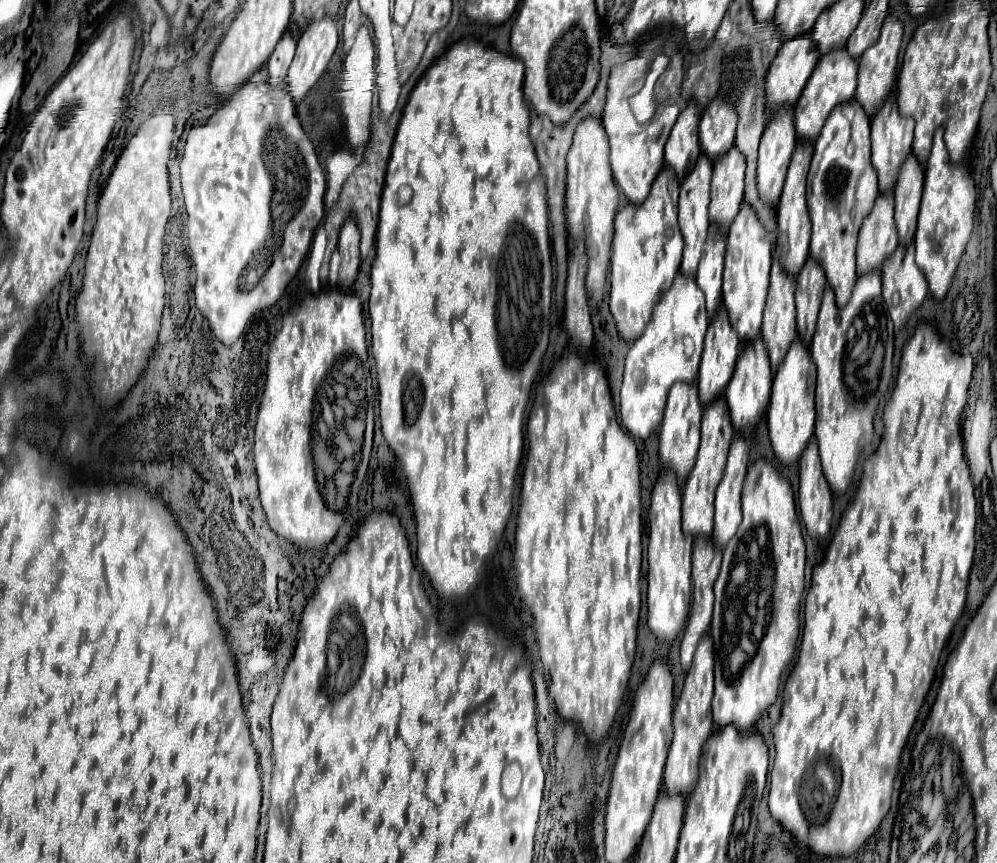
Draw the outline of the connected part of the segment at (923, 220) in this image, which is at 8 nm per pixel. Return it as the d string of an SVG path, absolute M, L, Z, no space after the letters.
M939 127L935 131L931 157L925 167L925 187L923 187L921 213L919 213L919 225L915 237L917 265L925 273L929 281L929 291L935 299L943 299L951 287L955 269L973 231L973 217L975 217L973 177L965 165L951 165L943 143L943 127Z

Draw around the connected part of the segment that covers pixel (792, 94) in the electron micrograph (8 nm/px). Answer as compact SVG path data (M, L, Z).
M799 35L791 41L785 41L779 49L777 57L773 59L773 65L769 67L769 77L765 81L765 93L767 93L767 111L777 113L781 105L795 105L807 79L811 77L815 65L819 61L819 51L811 35Z

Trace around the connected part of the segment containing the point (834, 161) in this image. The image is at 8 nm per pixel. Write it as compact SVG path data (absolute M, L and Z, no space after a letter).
M855 99L845 105L851 105L851 113L847 113L849 109L843 109L843 105L837 105L827 117L819 139L815 141L815 153L807 177L807 207L813 223L811 257L825 269L827 283L835 291L839 309L847 305L857 281L855 247L859 227L871 213L873 201L879 193L877 173L871 165L871 121Z

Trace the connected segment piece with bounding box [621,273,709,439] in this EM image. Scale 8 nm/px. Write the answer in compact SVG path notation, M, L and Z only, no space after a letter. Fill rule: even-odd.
M679 273L673 285L667 289L665 297L653 309L653 317L645 329L645 333L631 345L627 359L625 359L625 373L623 373L623 387L621 387L621 419L623 427L629 435L647 439L661 427L663 409L667 401L667 393L673 383L677 381L695 381L697 369L701 363L703 339L707 331L707 311L705 311L705 297L697 287L693 277L685 277ZM693 335L695 339L695 353L685 355L683 337Z

